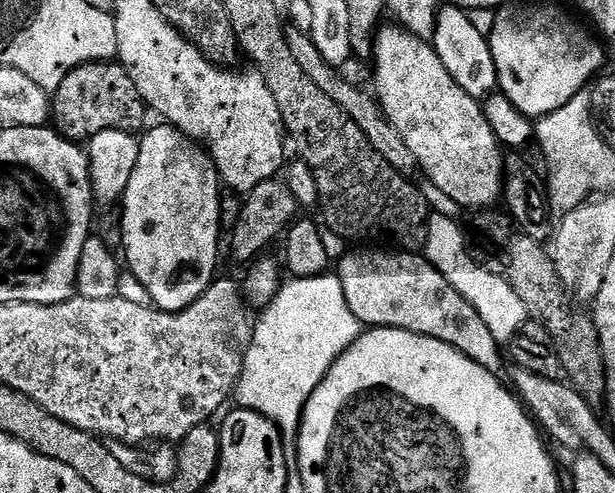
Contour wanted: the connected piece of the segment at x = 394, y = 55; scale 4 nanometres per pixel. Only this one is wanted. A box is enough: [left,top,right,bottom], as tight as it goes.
[372,23,504,211]

